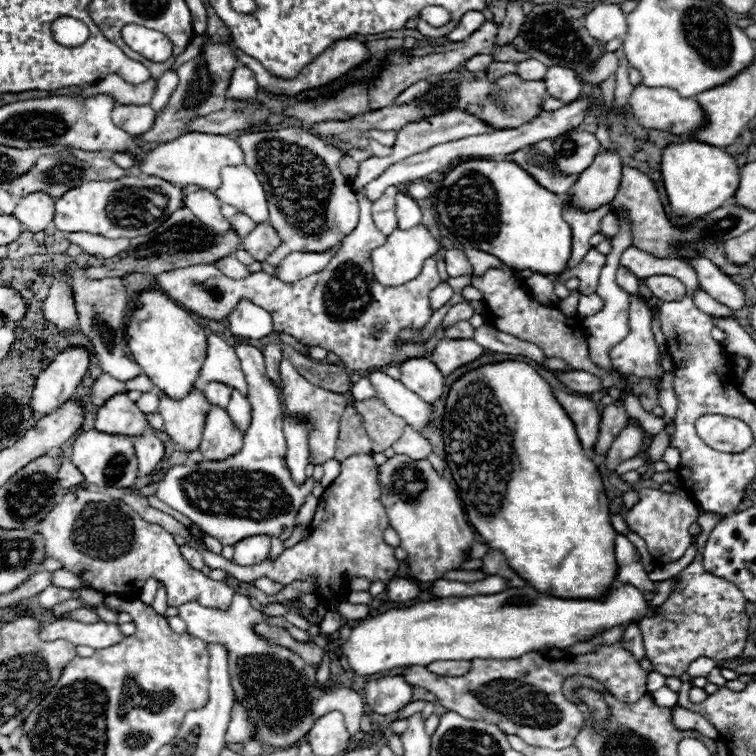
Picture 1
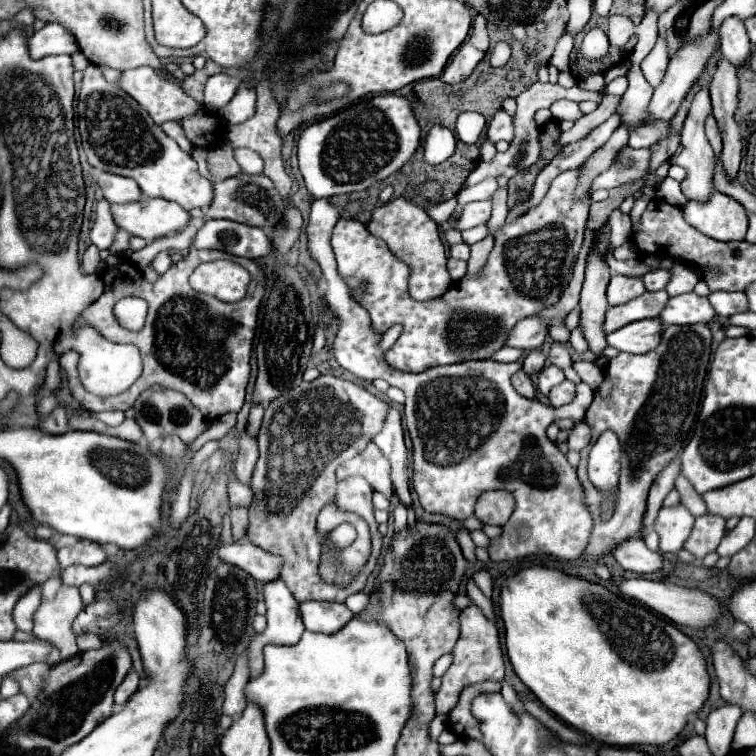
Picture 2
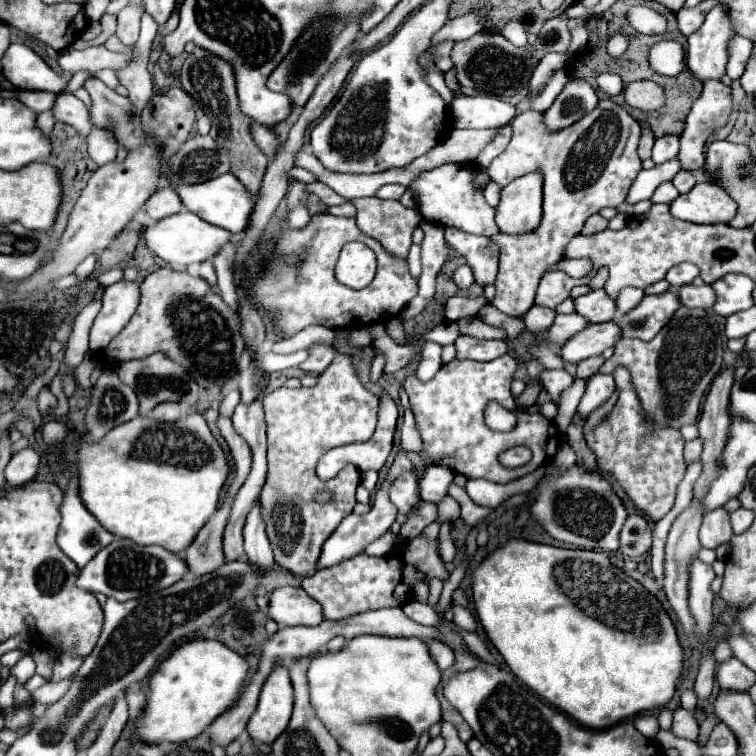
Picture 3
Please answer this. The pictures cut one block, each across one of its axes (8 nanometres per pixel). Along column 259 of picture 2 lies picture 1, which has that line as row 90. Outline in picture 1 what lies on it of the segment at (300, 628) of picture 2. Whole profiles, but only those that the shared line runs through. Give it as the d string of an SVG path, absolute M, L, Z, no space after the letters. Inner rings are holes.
M636 86L630 96L630 106L636 116L636 120L646 128L662 128L672 134L692 134L694 130L702 128L706 124L706 114L702 106L694 98L682 98L676 90L670 88L646 88Z

